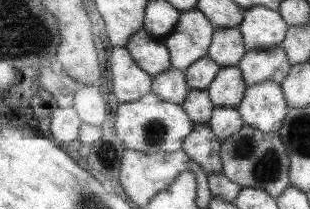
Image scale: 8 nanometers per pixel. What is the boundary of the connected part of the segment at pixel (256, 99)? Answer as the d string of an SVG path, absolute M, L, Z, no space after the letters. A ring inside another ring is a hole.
M265 81L246 88L246 95L237 109L247 126L267 133L279 131L286 120L289 104L282 84Z

